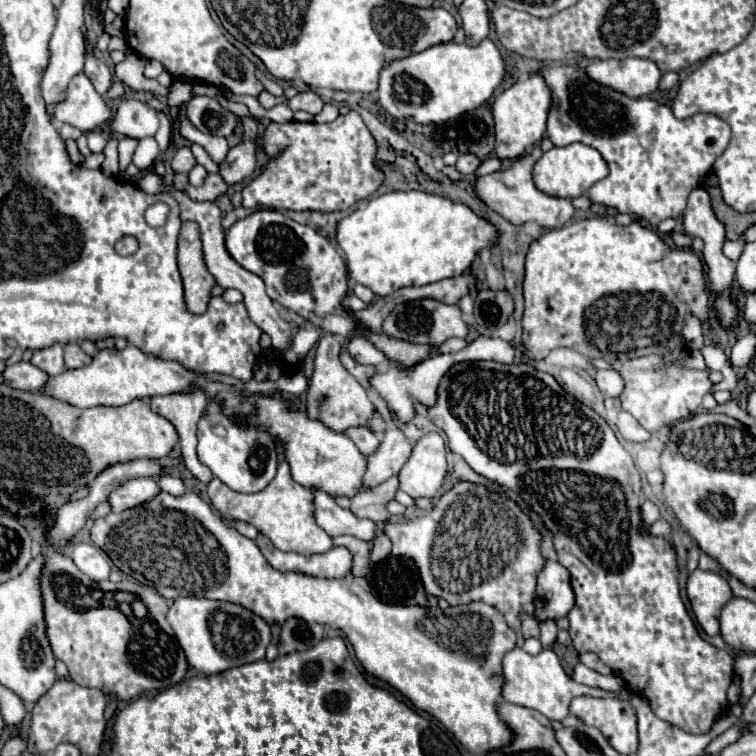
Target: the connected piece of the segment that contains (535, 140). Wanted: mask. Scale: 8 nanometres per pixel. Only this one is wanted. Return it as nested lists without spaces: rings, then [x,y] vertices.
[[[531,74],[525,80],[517,80],[513,86],[503,90],[493,102],[493,118],[495,118],[495,154],[499,158],[519,158],[531,146],[541,144],[547,130],[547,116],[551,108],[551,90],[545,84],[541,74]]]

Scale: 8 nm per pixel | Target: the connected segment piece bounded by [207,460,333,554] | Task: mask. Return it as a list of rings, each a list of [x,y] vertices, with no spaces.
[[[283,460],[277,466],[275,478],[259,492],[253,494],[241,494],[225,486],[219,478],[213,478],[207,486],[209,500],[213,508],[223,518],[237,518],[253,524],[259,532],[271,538],[271,542],[283,550],[283,552],[297,552],[297,554],[323,554],[333,548],[331,536],[317,526],[315,522],[315,506],[313,506],[313,494],[311,490],[295,484],[295,480],[289,474],[289,462]]]

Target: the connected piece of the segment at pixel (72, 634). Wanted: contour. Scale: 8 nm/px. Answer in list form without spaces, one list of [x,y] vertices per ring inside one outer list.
[[[51,556],[47,568],[41,576],[43,600],[45,600],[45,620],[47,620],[47,638],[57,660],[63,660],[69,668],[73,682],[85,688],[99,688],[103,694],[115,694],[119,700],[131,700],[151,690],[165,690],[179,684],[187,670],[187,658],[175,638],[173,628],[165,620],[163,602],[165,598],[147,588],[137,580],[123,582],[95,582],[83,574],[75,562],[67,556]]]

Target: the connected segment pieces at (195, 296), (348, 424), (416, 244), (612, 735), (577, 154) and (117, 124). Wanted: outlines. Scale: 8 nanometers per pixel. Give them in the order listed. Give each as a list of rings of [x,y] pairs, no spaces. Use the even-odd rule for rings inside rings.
[[[183,222],[179,234],[179,272],[183,278],[185,304],[191,314],[203,314],[211,300],[211,288],[215,278],[209,274],[203,260],[201,232],[197,222]]]
[[[323,334],[323,338],[319,340],[315,372],[307,390],[307,416],[311,420],[321,422],[333,432],[345,432],[347,428],[355,428],[355,426],[363,426],[371,432],[385,432],[387,420],[383,418],[383,414],[377,412],[377,408],[367,396],[367,390],[341,366],[339,362],[341,346],[343,346],[341,338],[333,334]]]
[[[407,190],[371,198],[353,214],[341,218],[337,222],[335,240],[347,258],[349,278],[371,288],[377,296],[389,296],[405,286],[425,286],[445,278],[461,276],[473,264],[473,258],[481,252],[483,246],[495,244],[497,228],[461,202],[453,202],[437,194]]]
[[[577,696],[573,698],[569,712],[583,724],[597,728],[619,754],[633,754],[639,746],[635,710],[623,700]]]
[[[569,144],[563,148],[555,146],[549,152],[545,152],[533,168],[535,186],[541,192],[545,192],[549,196],[557,196],[557,198],[579,198],[595,182],[603,180],[607,174],[609,174],[609,168],[607,168],[607,162],[603,160],[603,156],[595,148],[585,146],[585,144]]]
[[[123,100],[117,108],[115,118],[111,120],[111,128],[129,136],[129,138],[147,138],[155,136],[159,128],[159,120],[153,108],[139,100]]]

